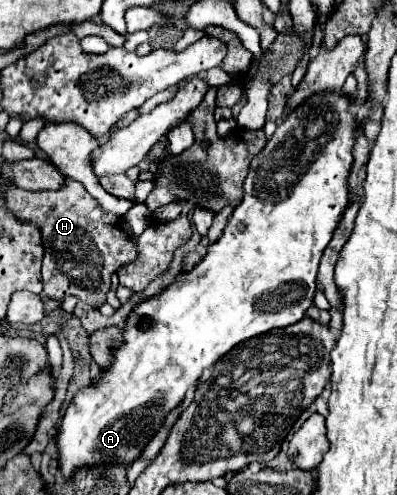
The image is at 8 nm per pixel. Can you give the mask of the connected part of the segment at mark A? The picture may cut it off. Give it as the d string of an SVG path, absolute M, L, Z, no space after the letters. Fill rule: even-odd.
M324 91L324 93L316 93L312 97L308 97L306 101L302 101L294 111L290 111L290 115L286 115L280 125L276 127L274 135L270 137L270 141L264 145L264 149L250 161L250 169L248 175L244 179L244 199L242 203L234 209L234 213L228 219L228 225L222 233L222 237L208 247L208 253L204 255L204 259L190 271L182 273L168 289L164 289L160 295L152 297L150 301L140 303L132 315L126 321L126 329L124 329L124 345L114 353L114 365L112 369L102 371L100 383L92 383L86 389L80 389L72 403L66 409L64 421L62 421L62 433L58 435L58 451L60 451L60 465L62 465L62 473L64 477L74 475L76 467L82 465L100 465L100 463L132 463L144 449L144 445L148 443L148 439L160 429L162 421L166 419L166 415L178 407L188 391L190 385L194 385L202 371L212 367L224 353L228 353L236 343L242 343L250 337L262 335L270 329L278 329L278 327L288 327L298 323L304 317L304 311L312 305L314 299L314 291L316 291L316 273L318 273L318 263L322 257L322 251L326 249L326 245L330 243L348 203L350 203L350 189L348 189L348 175L352 169L352 147L356 143L356 129L358 129L358 121L352 113L352 105L354 105L354 97L344 95L342 91Z

